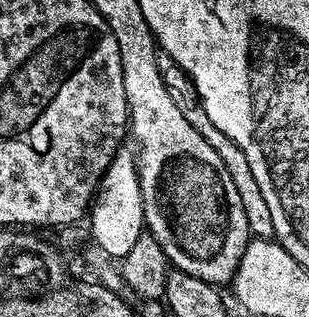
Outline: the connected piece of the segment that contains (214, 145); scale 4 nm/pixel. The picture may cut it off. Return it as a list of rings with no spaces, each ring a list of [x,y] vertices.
[[[164,53],[158,54],[157,64],[159,73],[171,93],[171,101],[175,101],[175,105],[179,105],[179,113],[183,113],[183,117],[187,117],[187,121],[191,121],[191,125],[195,125],[195,129],[203,137],[203,141],[207,141],[207,145],[211,145],[211,149],[215,149],[219,153],[219,157],[223,157],[223,165],[227,165],[227,173],[231,173],[231,181],[235,181],[235,189],[239,192],[239,201],[243,201],[243,213],[247,213],[250,236],[259,239],[273,239],[271,209],[267,205],[267,201],[263,201],[263,189],[259,189],[259,184],[255,182],[255,177],[251,174],[251,165],[247,165],[247,157],[243,153],[243,149],[239,149],[239,145],[235,145],[235,141],[231,141],[231,137],[227,137],[227,133],[219,133],[219,128],[211,125],[211,117],[207,117],[207,113],[203,109],[201,100],[197,97],[195,85],[189,80],[188,73],[172,57]]]

